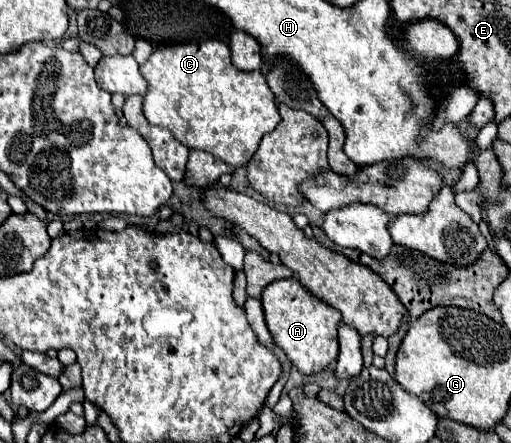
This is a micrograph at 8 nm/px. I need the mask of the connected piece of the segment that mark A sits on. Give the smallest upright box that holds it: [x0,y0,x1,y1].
[261,277,341,375]

